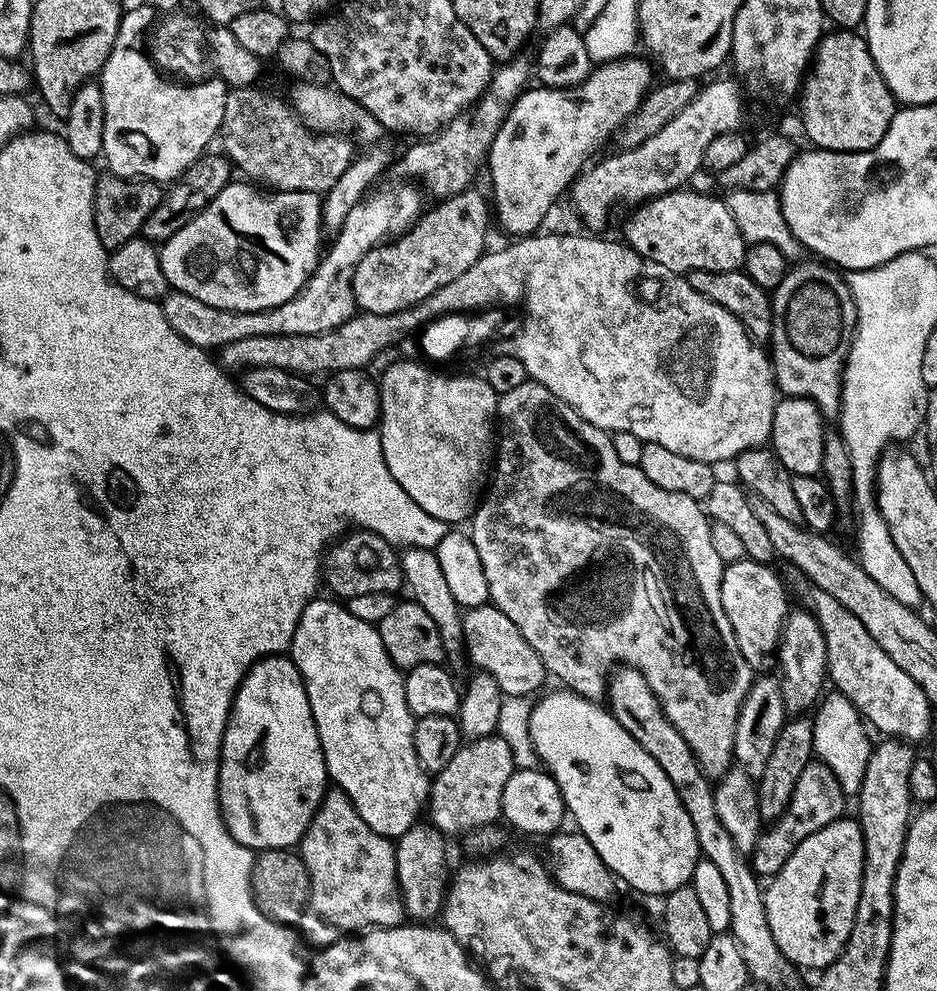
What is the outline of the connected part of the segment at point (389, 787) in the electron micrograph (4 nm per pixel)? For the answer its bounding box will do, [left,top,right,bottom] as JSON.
[290,598,430,838]

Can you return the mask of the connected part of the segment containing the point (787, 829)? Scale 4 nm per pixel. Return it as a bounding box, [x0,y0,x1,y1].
[750,759,846,878]

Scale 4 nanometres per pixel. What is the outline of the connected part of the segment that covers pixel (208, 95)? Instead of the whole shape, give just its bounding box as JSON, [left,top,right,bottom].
[98,2,230,182]

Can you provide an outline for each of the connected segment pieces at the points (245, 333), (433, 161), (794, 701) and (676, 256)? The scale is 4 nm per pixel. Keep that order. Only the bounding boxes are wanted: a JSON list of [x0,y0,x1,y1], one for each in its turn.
[[162,182,421,350],[394,58,530,198],[777,608,828,715],[623,191,746,274]]

